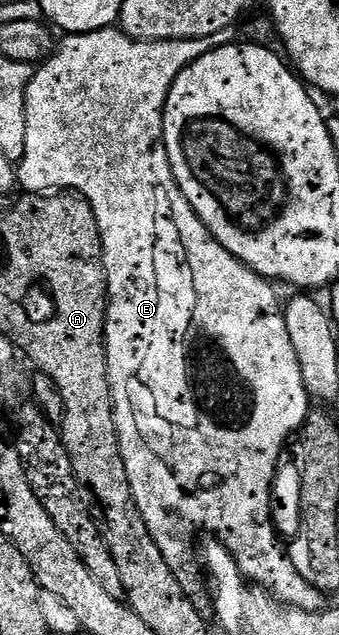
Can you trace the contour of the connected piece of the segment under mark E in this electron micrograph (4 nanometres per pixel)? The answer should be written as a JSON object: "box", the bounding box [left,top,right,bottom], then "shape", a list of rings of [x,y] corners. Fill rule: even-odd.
{"box":[16,27,323,611],"shape":[[[110,27],[107,29],[96,29],[93,33],[75,33],[72,35],[62,36],[59,44],[54,48],[53,56],[48,61],[38,64],[36,66],[31,83],[27,87],[27,95],[25,96],[25,114],[27,115],[27,147],[25,148],[25,156],[21,158],[19,164],[16,166],[17,179],[20,188],[27,193],[45,193],[46,191],[72,191],[80,196],[85,197],[95,211],[95,219],[99,223],[99,231],[101,232],[101,250],[105,256],[105,274],[107,275],[107,283],[109,284],[109,309],[105,313],[105,354],[107,355],[107,367],[109,368],[109,382],[111,383],[111,391],[113,392],[113,410],[115,411],[115,423],[117,424],[117,434],[119,435],[119,447],[123,455],[123,463],[127,467],[127,479],[131,483],[131,495],[135,499],[135,503],[139,507],[139,511],[143,515],[143,523],[147,523],[147,531],[151,531],[151,539],[155,539],[155,543],[159,543],[159,551],[163,551],[163,559],[167,559],[167,567],[171,567],[171,571],[175,571],[175,579],[179,579],[179,583],[183,583],[183,591],[187,591],[187,595],[191,598],[200,598],[201,585],[203,589],[203,569],[195,560],[195,545],[193,549],[193,533],[189,529],[206,529],[209,535],[212,535],[221,544],[227,547],[229,554],[237,560],[237,566],[241,568],[241,574],[248,579],[252,584],[261,586],[269,593],[272,593],[282,605],[293,605],[297,609],[307,609],[310,611],[317,611],[322,608],[323,594],[315,587],[311,587],[311,583],[307,583],[307,579],[303,579],[303,575],[299,575],[299,571],[295,571],[295,563],[291,563],[286,546],[281,545],[281,541],[277,538],[277,529],[273,526],[273,509],[269,504],[273,501],[273,476],[277,473],[277,460],[281,457],[281,452],[285,449],[285,444],[300,430],[305,423],[305,418],[311,412],[311,398],[308,391],[305,389],[303,383],[303,371],[299,367],[299,359],[295,355],[295,347],[291,347],[291,335],[287,335],[287,327],[285,326],[285,315],[283,312],[282,298],[277,298],[277,293],[272,284],[266,278],[260,277],[253,269],[248,269],[245,264],[239,259],[235,259],[235,255],[231,255],[231,251],[227,251],[227,247],[223,247],[211,235],[211,231],[207,231],[207,227],[199,219],[199,215],[195,215],[195,211],[191,207],[191,203],[187,203],[187,199],[183,195],[181,188],[177,186],[175,175],[171,171],[171,163],[167,155],[167,147],[165,146],[165,104],[169,98],[169,89],[173,86],[173,80],[178,77],[195,59],[199,59],[203,55],[207,55],[211,50],[217,48],[219,45],[226,44],[227,37],[225,33],[216,33],[215,35],[207,35],[206,37],[196,37],[195,39],[183,39],[182,41],[137,41],[133,37],[129,37],[122,33],[120,28]],[[181,521],[181,525],[185,529],[177,529],[177,524]]]}

